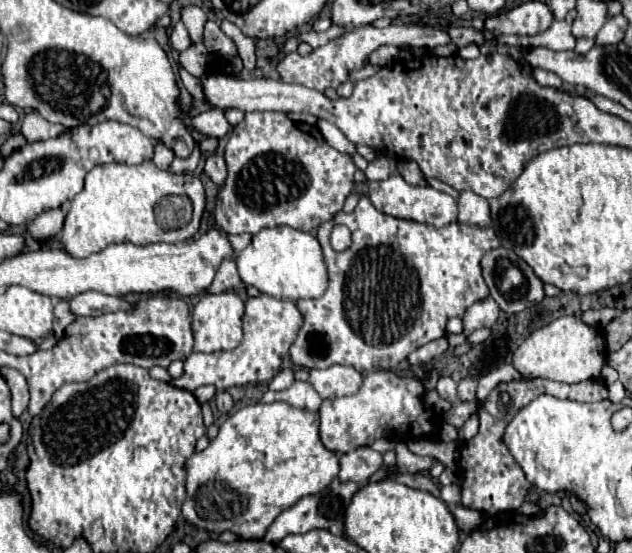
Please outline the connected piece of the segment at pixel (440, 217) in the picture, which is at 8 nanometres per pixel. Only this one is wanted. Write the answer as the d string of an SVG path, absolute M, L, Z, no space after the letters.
M394 174L382 182L370 182L368 196L380 212L396 218L406 218L430 226L446 226L450 222L456 222L456 200L452 196L438 192L430 186L412 186L400 174Z

